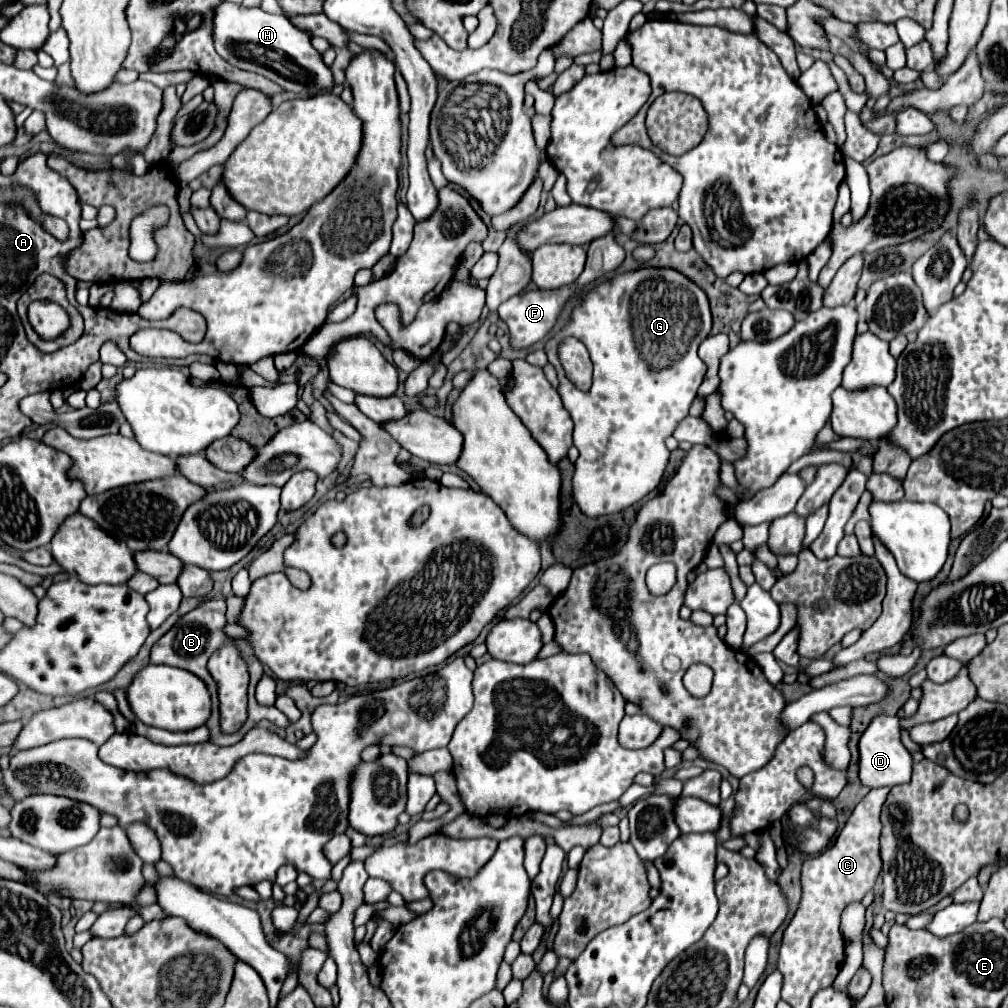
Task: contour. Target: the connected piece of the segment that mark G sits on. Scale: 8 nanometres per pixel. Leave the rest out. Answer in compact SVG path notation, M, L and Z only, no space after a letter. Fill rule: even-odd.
M638 269L594 287L594 291L582 299L582 305L574 309L570 323L546 343L548 361L556 367L560 379L558 393L574 419L574 445L580 457L574 463L576 473L572 489L580 511L588 517L618 513L658 487L670 459L666 439L674 433L678 423L688 417L706 373L706 365L696 351L710 335L710 327L710 305L700 287L672 269ZM566 337L580 339L592 357L594 379L590 391L580 391L564 375L558 347Z

